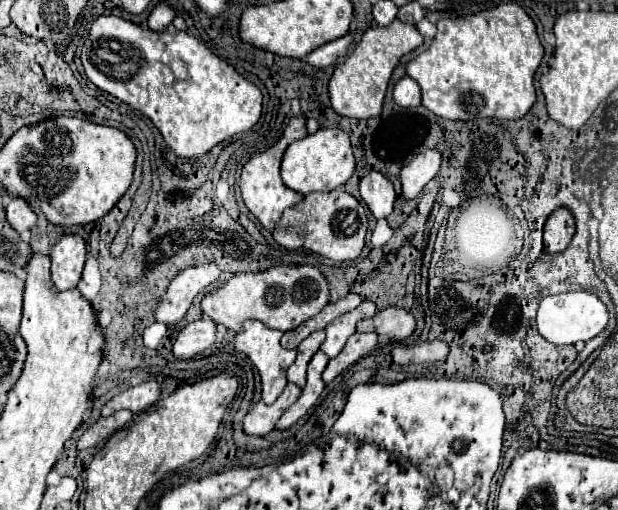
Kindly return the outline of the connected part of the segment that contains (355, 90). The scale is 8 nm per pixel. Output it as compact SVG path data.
M394 19L386 27L366 29L360 43L346 57L346 61L336 65L330 77L328 93L330 93L332 109L342 117L354 117L354 119L370 119L380 115L382 101L384 101L394 67L398 65L402 55L414 51L422 43L424 43L424 37L420 35L420 31L414 25L402 23L398 19Z

